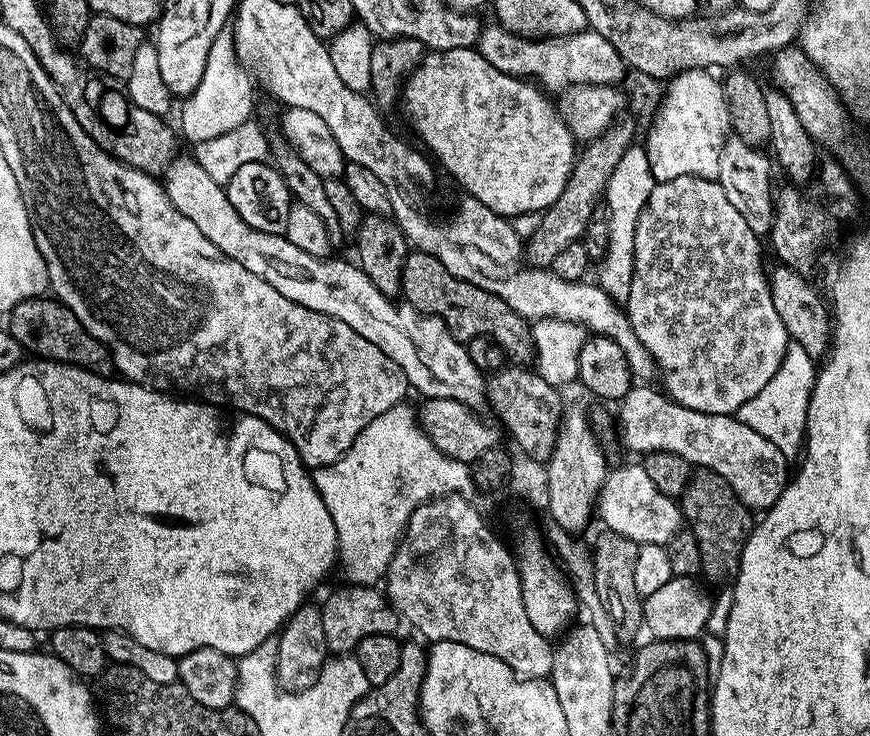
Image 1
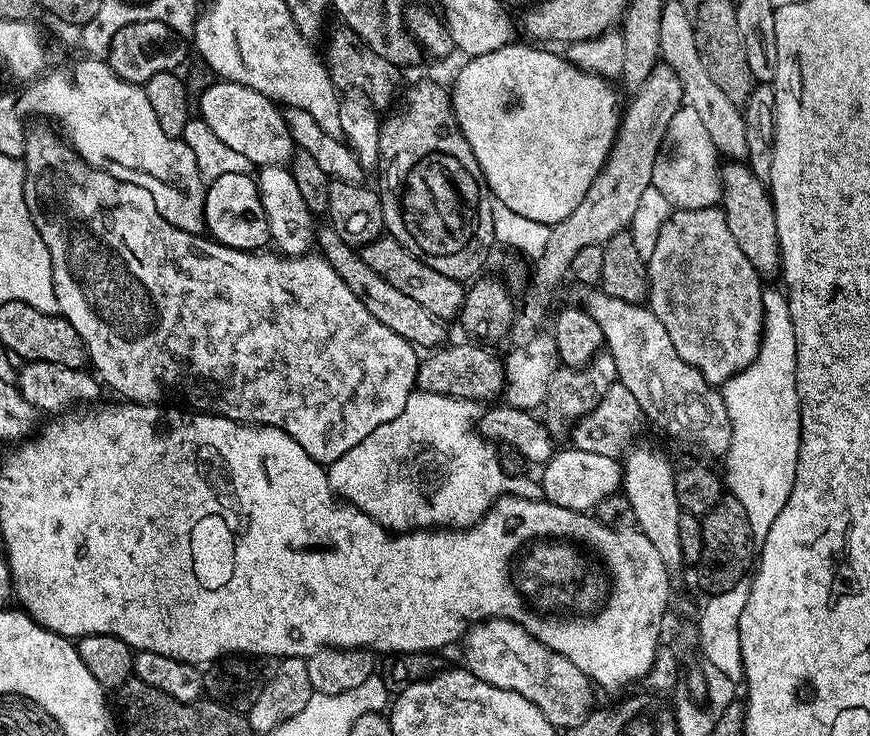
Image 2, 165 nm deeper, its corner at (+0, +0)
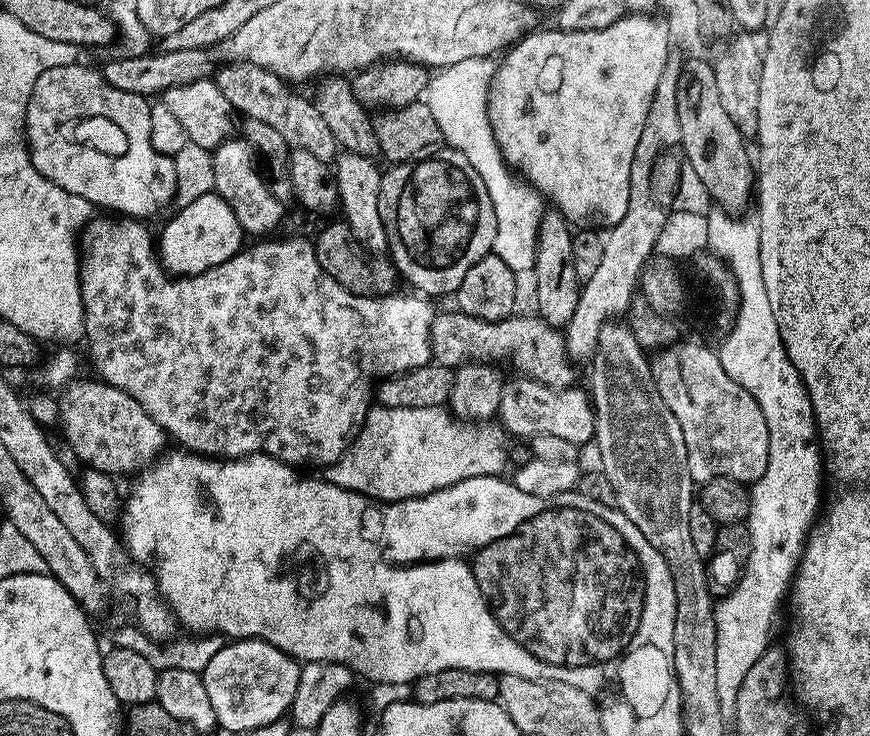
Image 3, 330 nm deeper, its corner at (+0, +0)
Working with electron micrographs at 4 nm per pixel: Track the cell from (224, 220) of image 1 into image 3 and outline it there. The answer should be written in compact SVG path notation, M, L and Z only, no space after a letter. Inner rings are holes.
M77 62L70 66L54 66L41 74L38 82L34 82L34 90L30 94L30 102L28 103L26 118L24 119L28 153L38 170L38 174L50 178L50 182L62 186L62 190L66 190L70 195L86 198L86 202L90 202L97 209L109 208L112 211L109 213L119 214L124 218L148 218L144 216L154 215L163 204L169 203L171 205L176 195L176 171L174 170L172 157L158 154L158 150L154 150L154 146L150 142L151 109L152 104L145 97L138 94L128 94L126 90L120 90L118 86L112 86L110 82L106 82L103 71L96 69L95 72L94 69L87 68L84 62Z

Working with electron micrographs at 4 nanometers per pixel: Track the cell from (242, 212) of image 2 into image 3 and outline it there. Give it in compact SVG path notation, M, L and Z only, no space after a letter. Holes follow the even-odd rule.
M215 191L194 198L194 202L177 207L176 216L168 220L168 225L158 232L158 255L161 264L171 275L197 276L241 251L246 233L240 227L234 210ZM241 243L241 244L240 244Z

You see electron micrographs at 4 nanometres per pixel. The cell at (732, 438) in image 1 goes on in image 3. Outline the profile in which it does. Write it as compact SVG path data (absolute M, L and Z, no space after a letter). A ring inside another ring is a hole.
M520 378L516 385L505 383L500 399L499 423L505 432L516 438L531 438L538 434L555 434L566 442L583 446L596 435L596 413L589 393L580 386L547 388L537 380Z

